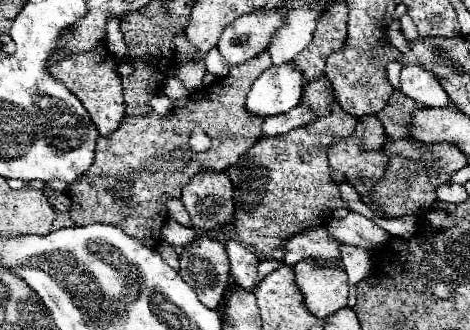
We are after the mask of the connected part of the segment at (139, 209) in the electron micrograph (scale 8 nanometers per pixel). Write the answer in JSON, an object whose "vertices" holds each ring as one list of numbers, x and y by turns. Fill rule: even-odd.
{"vertices":[[260,53,258,57,240,63,230,69,226,77,216,79,212,85,206,85,198,91,192,91,188,95,188,105,174,107,166,117,160,117,156,111,150,111,148,115,128,115,122,119,120,127,110,133,108,137,98,137,96,143,96,159,92,167,84,173,84,177,76,179,68,191,72,199,72,219,76,225,90,225,90,223,108,223,124,229,124,233,138,237,144,245,158,247,160,243,160,229,166,221,166,201,180,199,182,187,188,185,188,181,200,173,200,171,226,171,230,165,238,161,240,155,244,155,256,141,258,141,258,129,262,121,258,117,250,117,246,113,246,93,250,91,252,83,258,79,260,73,270,69,272,61,268,53],[194,125,202,125,204,131,212,137,212,147,204,153,194,153,188,145,190,133]]}

